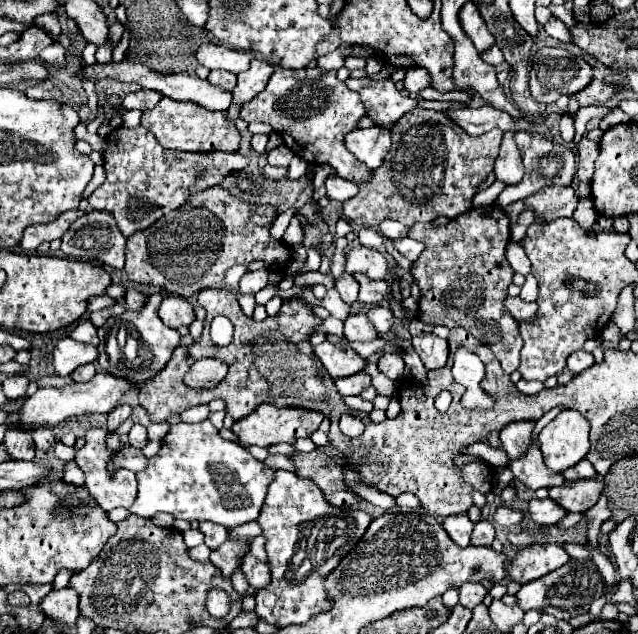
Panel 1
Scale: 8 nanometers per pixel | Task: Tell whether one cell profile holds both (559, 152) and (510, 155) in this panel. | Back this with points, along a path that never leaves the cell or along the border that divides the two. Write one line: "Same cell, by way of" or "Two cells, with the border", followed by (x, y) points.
Two cells, with the border (508, 186), (518, 185), (524, 177), (524, 163), (521, 150), (515, 141), (515, 132)

